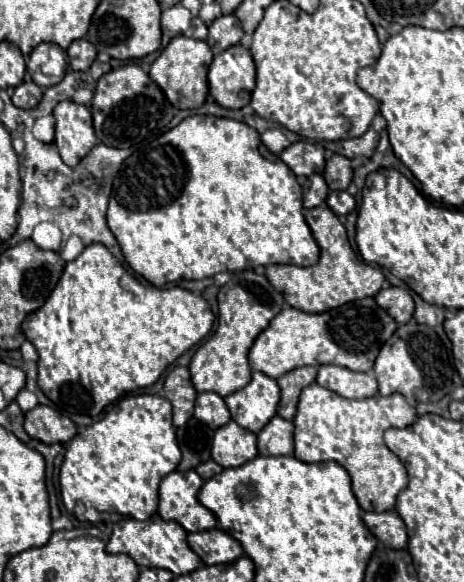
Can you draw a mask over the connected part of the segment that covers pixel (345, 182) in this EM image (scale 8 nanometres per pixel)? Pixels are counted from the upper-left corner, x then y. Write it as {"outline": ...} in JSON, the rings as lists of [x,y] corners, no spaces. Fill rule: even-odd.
{"outline":[[[333,154],[327,160],[325,170],[323,170],[323,178],[331,190],[347,190],[351,176],[353,176],[353,170],[351,170],[349,158]]]}

